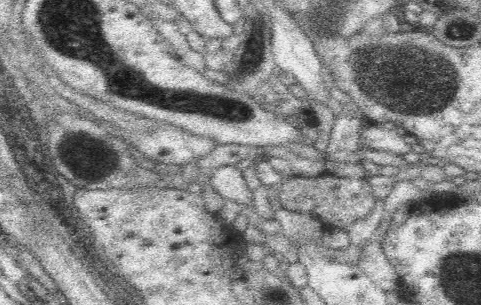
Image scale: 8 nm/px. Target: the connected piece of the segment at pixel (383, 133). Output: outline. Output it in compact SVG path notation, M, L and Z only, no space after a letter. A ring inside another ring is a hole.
M366 123L362 132L362 147L404 156L412 151L412 147L404 139L405 136L398 134L396 130L386 130L380 124Z

